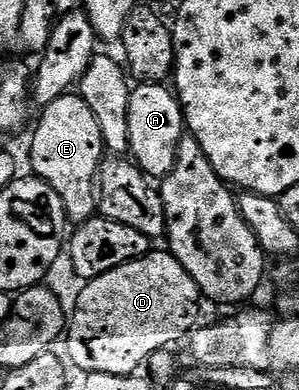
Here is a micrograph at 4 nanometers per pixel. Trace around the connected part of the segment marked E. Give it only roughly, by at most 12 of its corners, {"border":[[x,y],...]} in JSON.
{"border":[[81,95],[41,109],[33,175],[71,221],[100,208],[100,122]]}

